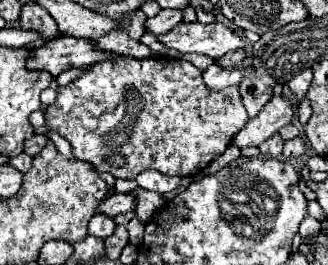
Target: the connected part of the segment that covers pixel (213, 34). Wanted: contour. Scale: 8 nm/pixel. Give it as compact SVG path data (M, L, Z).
M180 22L170 32L160 34L158 40L166 48L174 48L182 54L196 52L196 54L206 54L214 60L218 60L226 52L244 48L244 40L220 22L214 22L214 24Z

